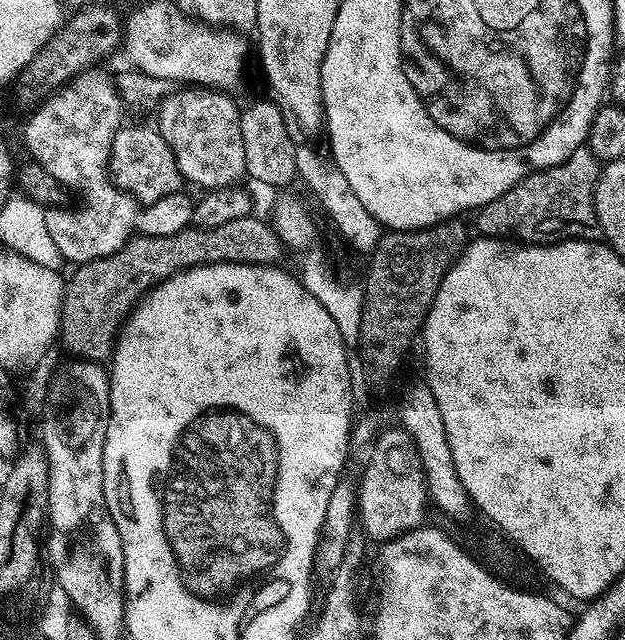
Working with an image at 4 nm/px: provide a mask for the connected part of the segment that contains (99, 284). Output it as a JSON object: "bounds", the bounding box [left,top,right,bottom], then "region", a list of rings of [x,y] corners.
{"bounds":[58,216,284,364],"region":[[[256,216],[244,217],[236,220],[229,220],[226,224],[220,225],[220,227],[208,228],[207,230],[197,228],[183,228],[177,230],[174,234],[168,236],[148,236],[143,233],[141,236],[131,237],[130,241],[125,242],[123,246],[116,252],[112,252],[108,256],[103,258],[90,258],[83,261],[81,265],[77,267],[78,270],[64,286],[64,293],[62,296],[62,315],[60,316],[60,324],[58,325],[60,331],[60,342],[66,345],[66,350],[78,360],[85,360],[87,362],[96,362],[99,364],[105,363],[107,359],[114,353],[114,347],[116,345],[116,335],[125,326],[127,318],[133,314],[135,307],[147,294],[150,293],[154,287],[161,285],[165,278],[171,278],[174,274],[180,273],[182,270],[192,270],[197,266],[211,266],[212,264],[220,264],[221,262],[231,262],[232,264],[248,264],[249,266],[272,266],[281,263],[282,249],[284,249],[284,243],[281,238],[278,237],[278,231],[274,229],[273,225],[269,221],[261,222]]]}

